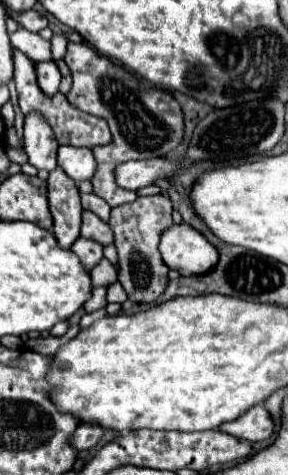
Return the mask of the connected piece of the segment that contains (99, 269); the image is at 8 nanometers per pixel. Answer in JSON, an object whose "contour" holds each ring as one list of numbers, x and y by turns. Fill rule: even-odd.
{"contour":[[102,258,96,264,96,268,92,268,90,276,92,276,92,284,94,286,110,286,110,284,116,282,116,270,106,258]]}

